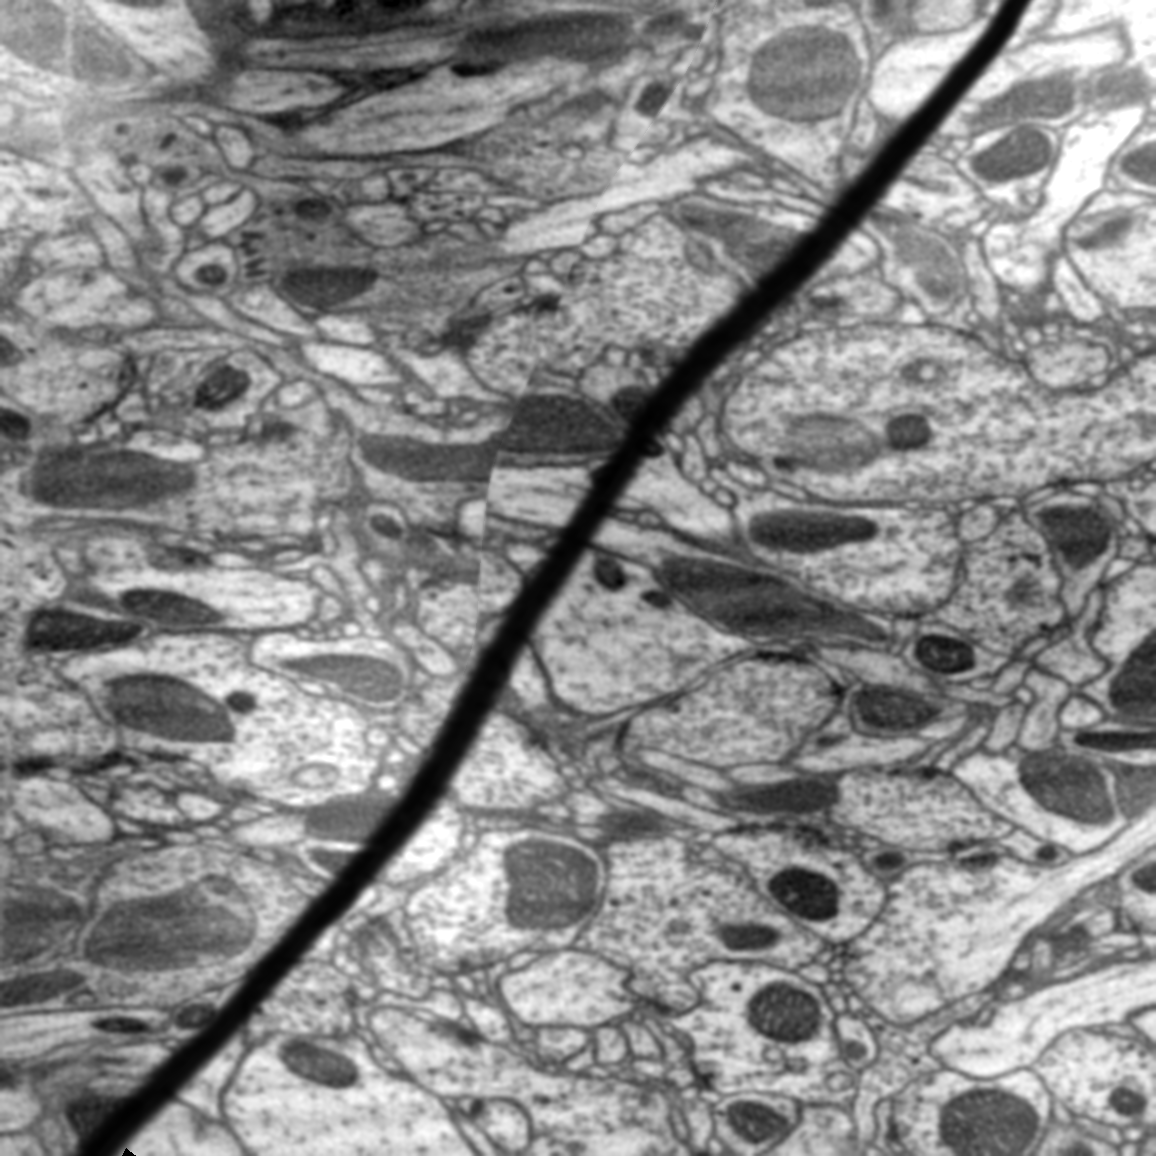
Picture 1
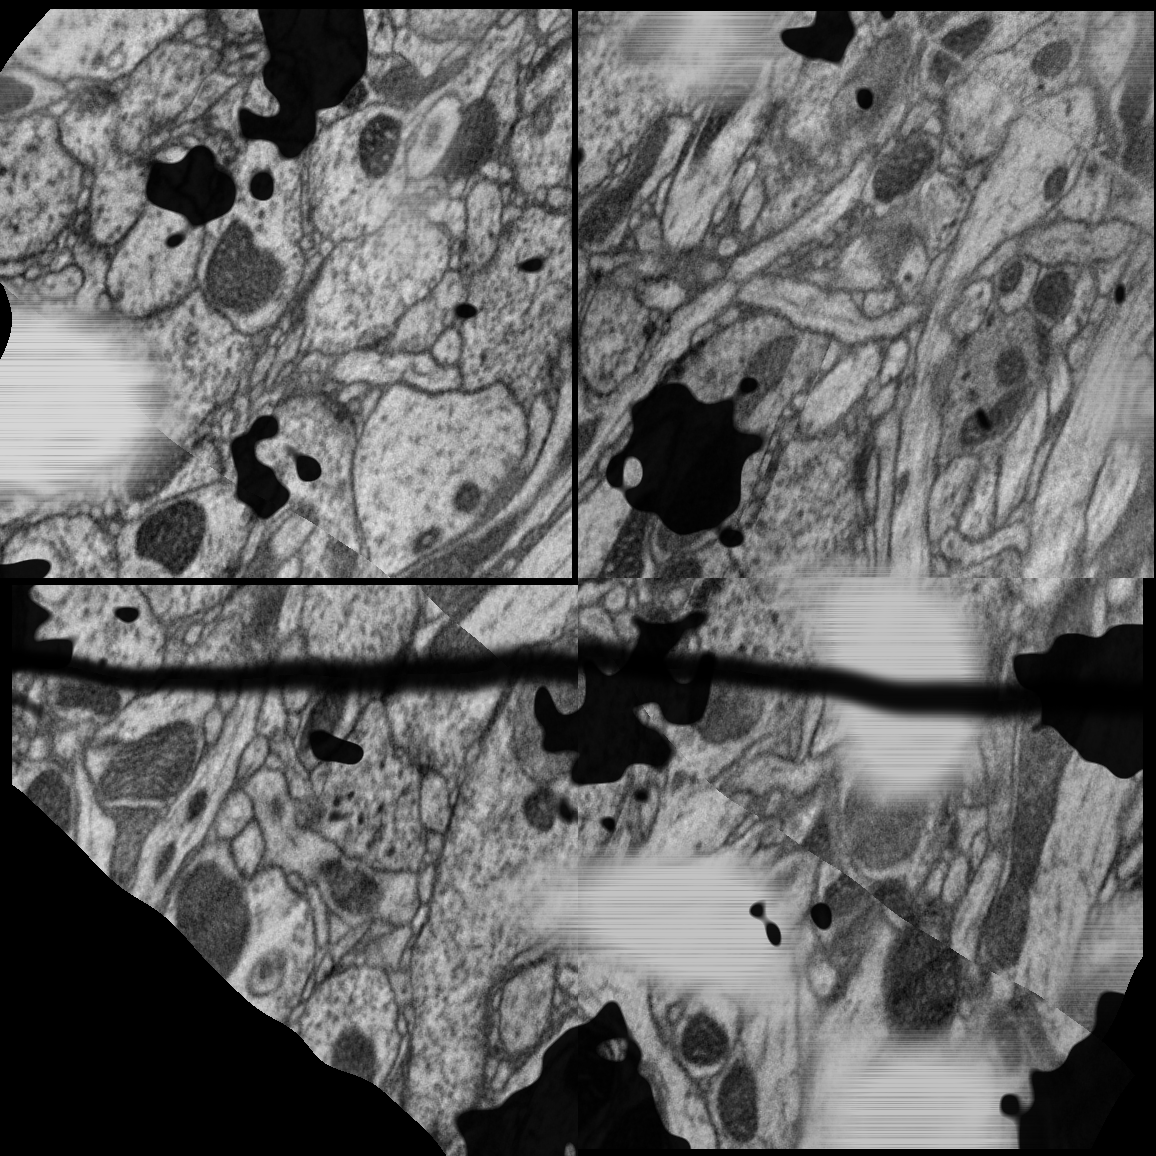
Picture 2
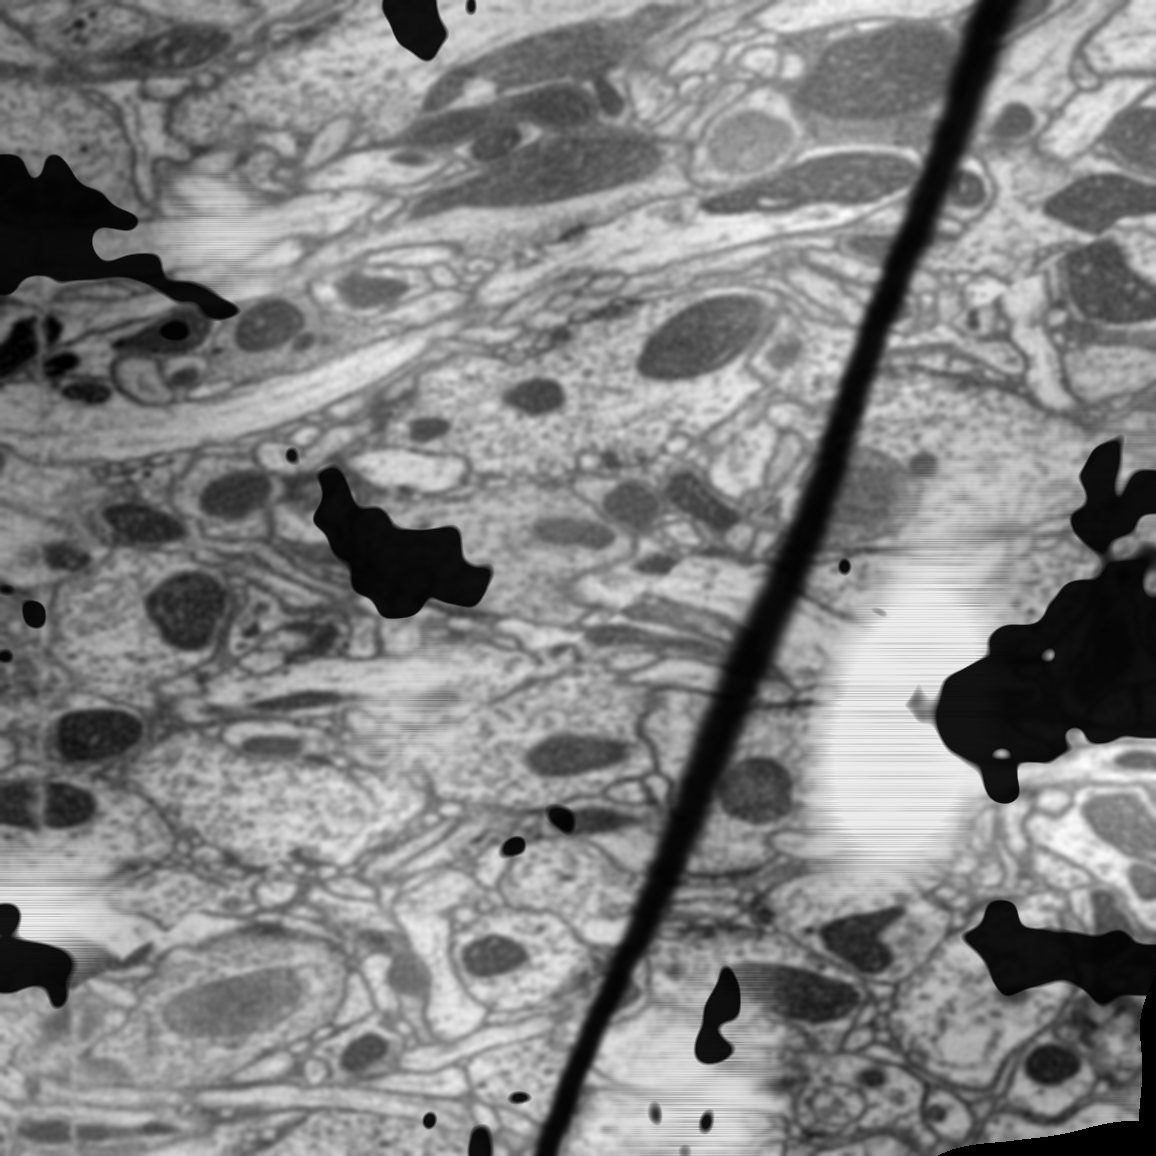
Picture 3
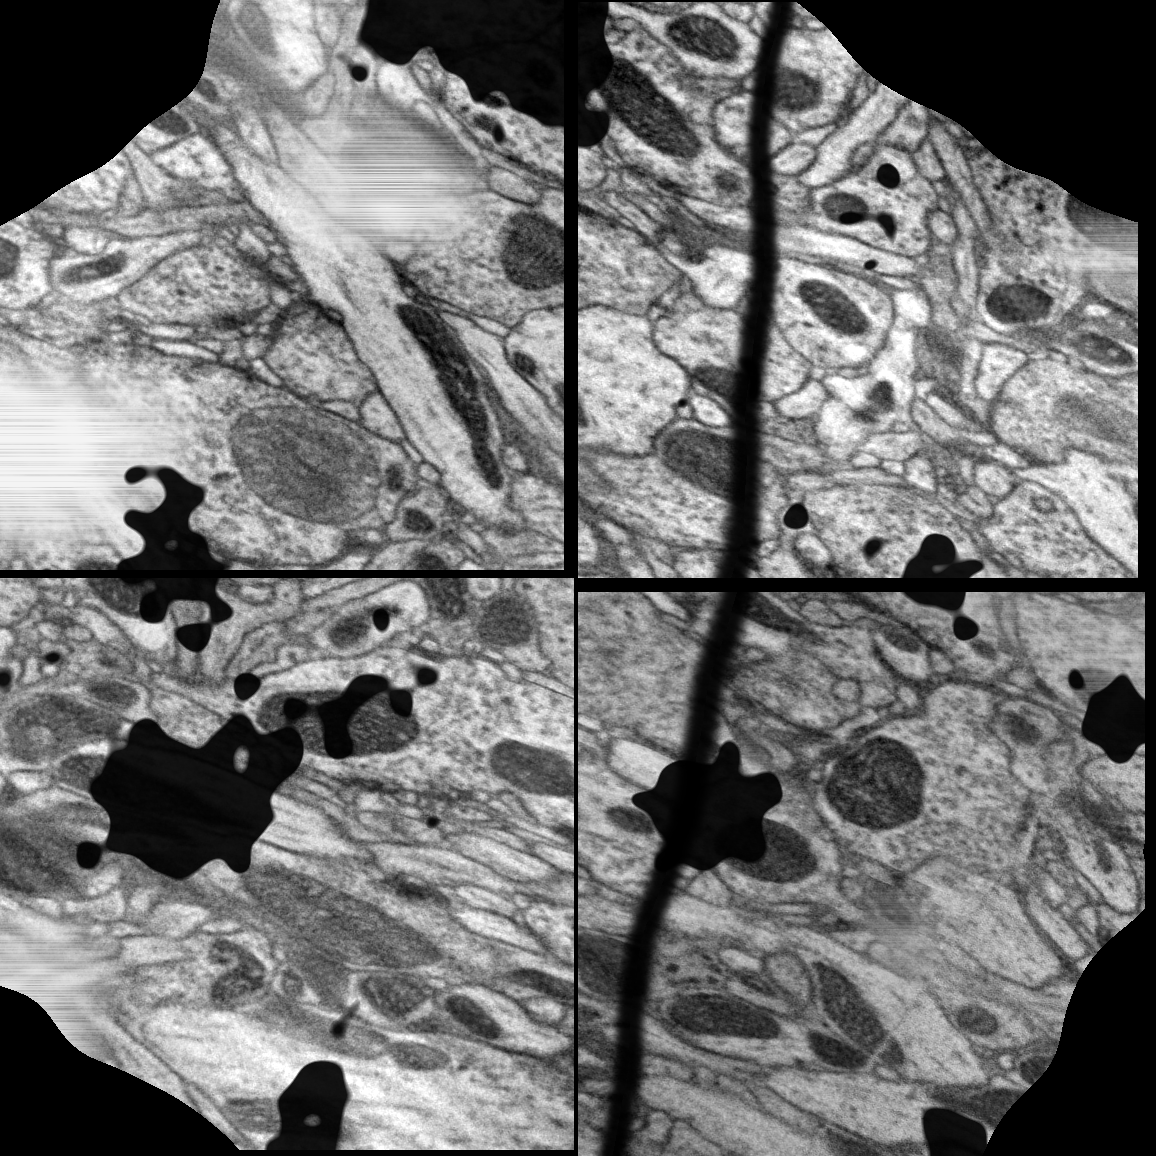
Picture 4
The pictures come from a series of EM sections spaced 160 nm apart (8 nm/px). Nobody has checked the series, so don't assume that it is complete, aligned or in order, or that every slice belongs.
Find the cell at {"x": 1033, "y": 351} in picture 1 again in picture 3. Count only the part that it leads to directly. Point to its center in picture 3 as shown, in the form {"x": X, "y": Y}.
{"x": 1097, "y": 371}

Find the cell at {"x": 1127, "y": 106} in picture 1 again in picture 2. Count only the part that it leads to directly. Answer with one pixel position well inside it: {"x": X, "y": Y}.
{"x": 610, "y": 985}

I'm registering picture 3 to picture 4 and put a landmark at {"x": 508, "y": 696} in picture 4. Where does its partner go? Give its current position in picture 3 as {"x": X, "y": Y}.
{"x": 584, "y": 450}

